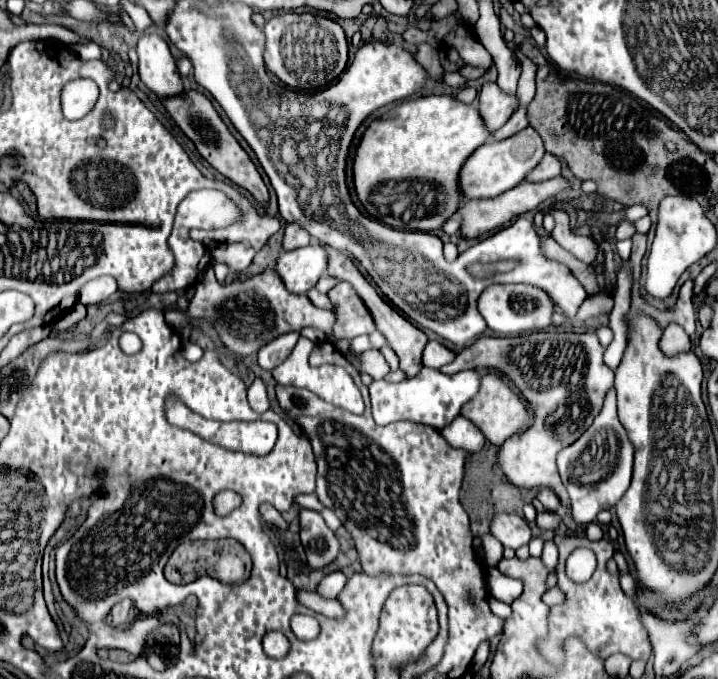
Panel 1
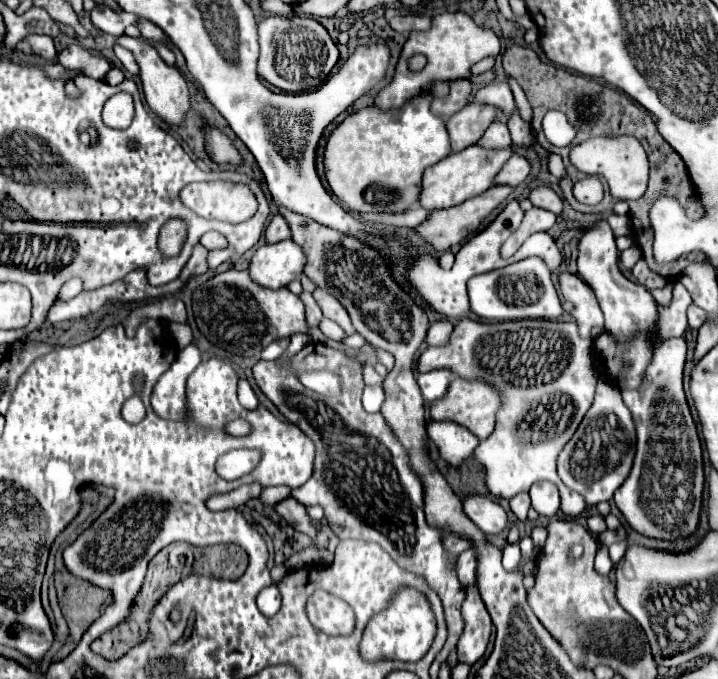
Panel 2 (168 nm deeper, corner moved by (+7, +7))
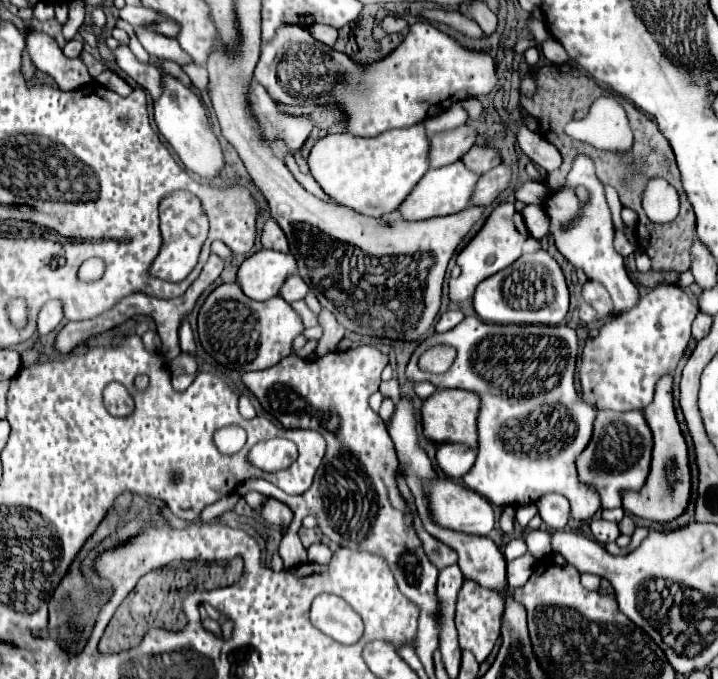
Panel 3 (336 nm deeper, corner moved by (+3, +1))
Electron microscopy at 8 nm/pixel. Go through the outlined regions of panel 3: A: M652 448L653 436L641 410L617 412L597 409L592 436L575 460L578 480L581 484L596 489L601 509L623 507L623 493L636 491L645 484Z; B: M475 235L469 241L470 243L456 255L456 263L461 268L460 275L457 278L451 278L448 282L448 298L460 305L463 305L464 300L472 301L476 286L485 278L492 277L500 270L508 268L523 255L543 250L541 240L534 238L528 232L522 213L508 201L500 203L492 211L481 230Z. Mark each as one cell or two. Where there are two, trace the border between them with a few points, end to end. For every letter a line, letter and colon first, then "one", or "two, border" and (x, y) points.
A: one
B: one

